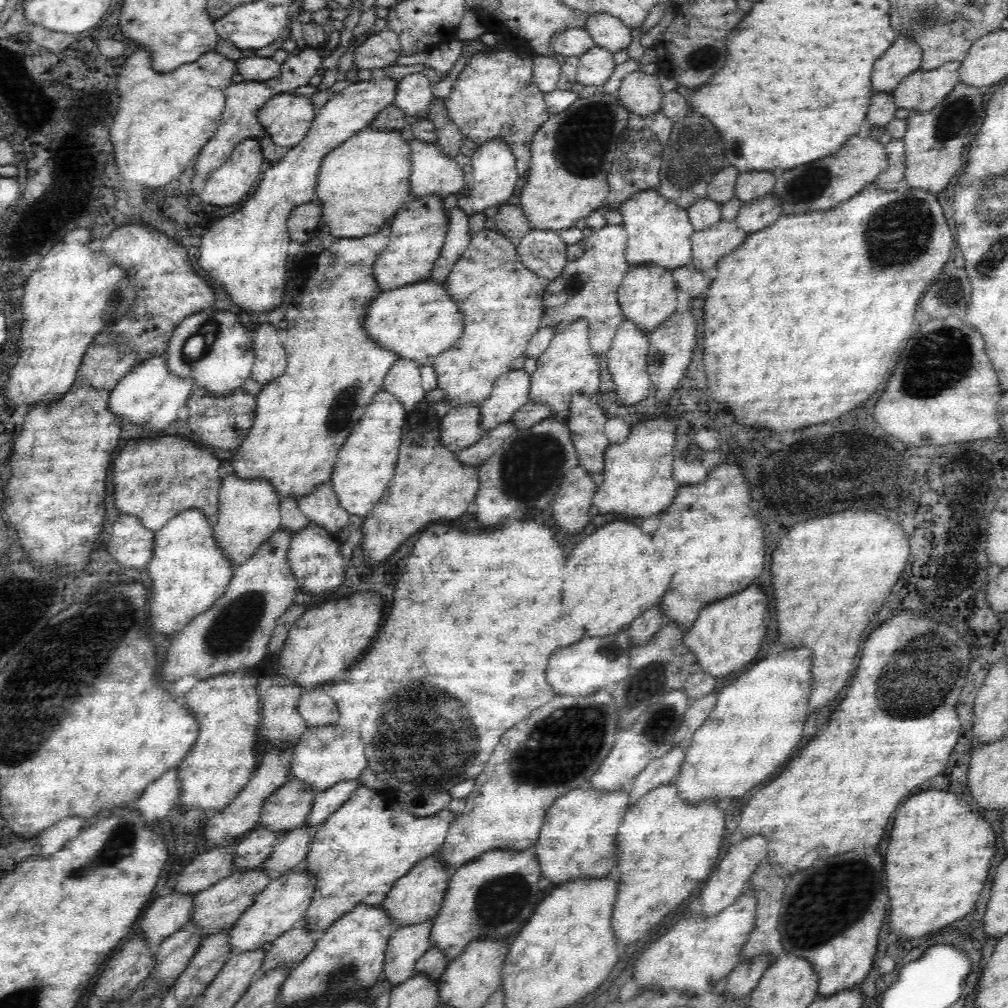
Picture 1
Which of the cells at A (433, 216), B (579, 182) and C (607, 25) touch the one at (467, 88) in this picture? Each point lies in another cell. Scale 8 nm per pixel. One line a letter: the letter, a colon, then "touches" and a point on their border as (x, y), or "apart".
A: apart
B: touches (531, 144)
C: apart

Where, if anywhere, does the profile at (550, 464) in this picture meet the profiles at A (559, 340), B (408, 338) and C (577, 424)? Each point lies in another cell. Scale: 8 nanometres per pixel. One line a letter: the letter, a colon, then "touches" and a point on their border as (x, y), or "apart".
A: touches (557, 419)
B: apart
C: touches (572, 441)

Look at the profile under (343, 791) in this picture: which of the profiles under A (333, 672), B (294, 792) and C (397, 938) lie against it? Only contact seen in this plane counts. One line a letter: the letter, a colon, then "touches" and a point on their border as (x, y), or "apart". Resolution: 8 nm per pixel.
A: apart
B: touches (310, 809)
C: apart

